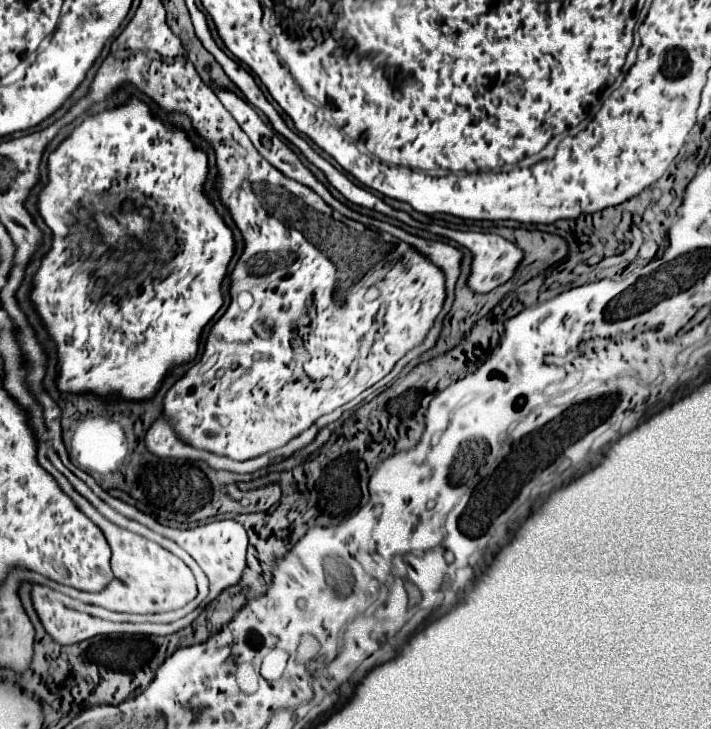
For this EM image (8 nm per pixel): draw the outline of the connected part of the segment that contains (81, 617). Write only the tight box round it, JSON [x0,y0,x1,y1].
[32,589,116,645]

